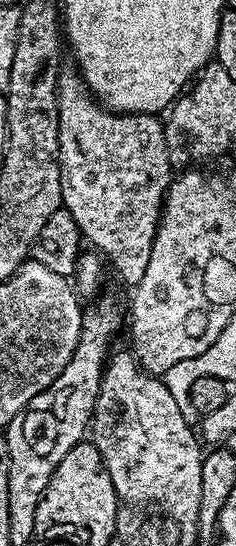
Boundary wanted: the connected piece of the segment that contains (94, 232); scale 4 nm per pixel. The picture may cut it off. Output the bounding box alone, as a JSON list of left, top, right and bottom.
[57,69,171,289]

